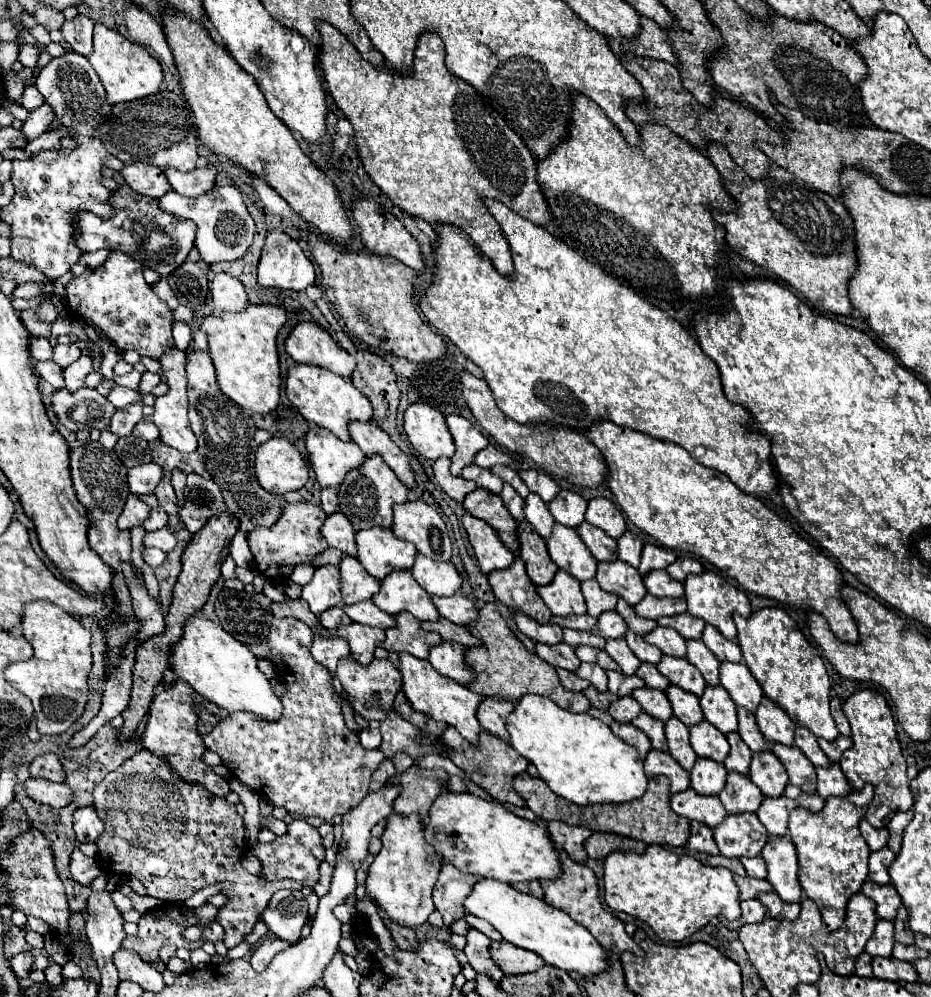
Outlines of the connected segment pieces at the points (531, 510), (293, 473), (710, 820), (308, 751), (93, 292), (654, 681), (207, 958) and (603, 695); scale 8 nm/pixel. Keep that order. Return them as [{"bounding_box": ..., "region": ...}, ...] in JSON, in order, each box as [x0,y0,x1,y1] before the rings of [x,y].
[{"bounding_box":[525,492,555,540],"region":[[[531,492],[525,498],[525,518],[527,518],[527,522],[531,522],[535,526],[535,530],[539,532],[541,538],[547,540],[551,536],[551,530],[553,530],[555,520],[553,520],[547,504],[541,500],[539,494],[533,494]]]},{"bounding_box":[255,438,309,496],"region":[[[271,438],[257,448],[255,476],[267,492],[283,496],[307,484],[309,468],[289,440]]]},{"bounding_box":[671,788,727,828],"region":[[[693,788],[673,794],[671,808],[675,814],[685,816],[689,820],[703,822],[709,828],[715,828],[727,816],[727,810],[723,808],[719,796],[701,796]]]},{"bounding_box":[205,618,385,820],"region":[[[275,618],[271,624],[271,634],[267,642],[257,644],[251,648],[251,652],[257,658],[271,660],[273,664],[281,666],[279,678],[285,684],[285,696],[281,698],[285,710],[283,718],[275,724],[267,724],[263,720],[255,720],[247,712],[233,712],[225,720],[221,720],[207,736],[205,746],[211,752],[217,752],[223,760],[223,764],[231,770],[235,778],[239,778],[243,784],[251,788],[251,782],[261,782],[261,794],[273,802],[275,806],[285,808],[289,814],[299,812],[305,816],[319,816],[325,820],[331,820],[335,814],[343,814],[353,808],[353,804],[359,804],[359,800],[367,794],[371,774],[379,768],[385,754],[377,750],[365,750],[353,734],[341,716],[341,698],[335,692],[331,684],[331,674],[327,674],[325,668],[319,668],[315,664],[309,648],[313,644],[313,632],[307,628],[307,624],[295,620],[295,618]]]},{"bounding_box":[65,252,173,358],"region":[[[111,252],[95,270],[87,270],[75,276],[65,286],[65,300],[69,314],[87,318],[99,328],[121,352],[139,350],[143,356],[159,358],[165,348],[173,346],[171,336],[171,308],[157,298],[157,294],[143,280],[143,266],[137,260],[129,260],[127,254]]]},{"bounding_box":[635,662,669,690],"region":[[[643,662],[639,668],[637,668],[637,672],[635,672],[639,678],[643,678],[645,680],[645,684],[647,686],[651,686],[651,688],[657,688],[657,690],[665,690],[667,686],[669,686],[669,680],[665,678],[665,676],[661,676],[661,672],[657,670],[657,666],[655,664],[647,664],[647,662]]]},{"bounding_box":[190,948,211,969],"region":[[[197,948],[190,952],[190,961],[194,969],[204,968],[211,963],[211,956],[202,948]]]},{"bounding_box":[583,686,611,710],"region":[[[589,686],[589,688],[583,690],[583,694],[587,694],[589,700],[591,700],[591,704],[593,704],[595,708],[599,708],[599,710],[607,710],[609,704],[611,704],[611,698],[609,698],[611,692],[599,692],[599,690],[595,690],[593,686]]]}]

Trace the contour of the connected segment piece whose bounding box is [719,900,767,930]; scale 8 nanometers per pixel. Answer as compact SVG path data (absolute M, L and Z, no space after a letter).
M747 900L747 902L741 902L741 910L743 914L737 918L737 920L727 920L725 916L719 916L719 922L723 926L727 926L729 930L737 930L741 924L753 924L753 922L761 922L765 918L765 906L759 902L759 900Z

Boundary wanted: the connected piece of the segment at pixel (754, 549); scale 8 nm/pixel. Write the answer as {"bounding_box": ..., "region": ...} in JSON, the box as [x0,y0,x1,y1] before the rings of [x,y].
{"bounding_box":[583,420,859,642],"region":[[[599,420],[599,424],[593,424],[593,426],[587,428],[583,434],[601,450],[601,454],[603,454],[603,458],[605,458],[605,462],[607,462],[607,468],[609,468],[609,470],[607,470],[607,486],[609,486],[611,492],[615,494],[617,504],[623,508],[623,512],[627,514],[627,518],[629,518],[637,528],[641,528],[643,532],[647,532],[649,536],[653,536],[653,538],[655,538],[659,544],[663,544],[665,548],[673,548],[673,550],[677,550],[677,552],[689,552],[689,554],[693,554],[695,558],[703,558],[703,560],[707,560],[707,562],[715,564],[719,570],[725,570],[727,576],[735,578],[747,592],[753,592],[753,594],[759,594],[759,596],[765,596],[765,598],[773,598],[773,600],[779,600],[779,602],[787,602],[789,606],[795,606],[795,608],[801,608],[801,610],[815,610],[815,612],[819,612],[821,616],[827,618],[827,622],[829,622],[833,634],[835,634],[839,640],[843,640],[843,642],[857,642],[859,634],[857,634],[855,620],[851,618],[851,614],[847,612],[847,606],[843,604],[843,600],[841,600],[841,596],[839,596],[839,588],[843,586],[841,572],[835,568],[835,564],[833,564],[827,556],[823,556],[815,546],[811,546],[807,540],[803,540],[787,522],[783,522],[783,520],[781,520],[773,510],[769,510],[763,502],[759,502],[755,496],[749,496],[749,494],[741,492],[725,474],[721,474],[721,472],[717,472],[717,470],[713,470],[713,468],[707,468],[707,466],[699,464],[693,456],[689,456],[689,452],[687,452],[685,448],[681,448],[681,446],[677,446],[677,444],[673,444],[673,442],[659,440],[659,438],[647,436],[647,434],[643,434],[643,432],[617,426],[617,424],[609,422],[609,420]]]}

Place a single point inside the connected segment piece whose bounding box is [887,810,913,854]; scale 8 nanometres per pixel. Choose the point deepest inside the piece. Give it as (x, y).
(901, 819)

